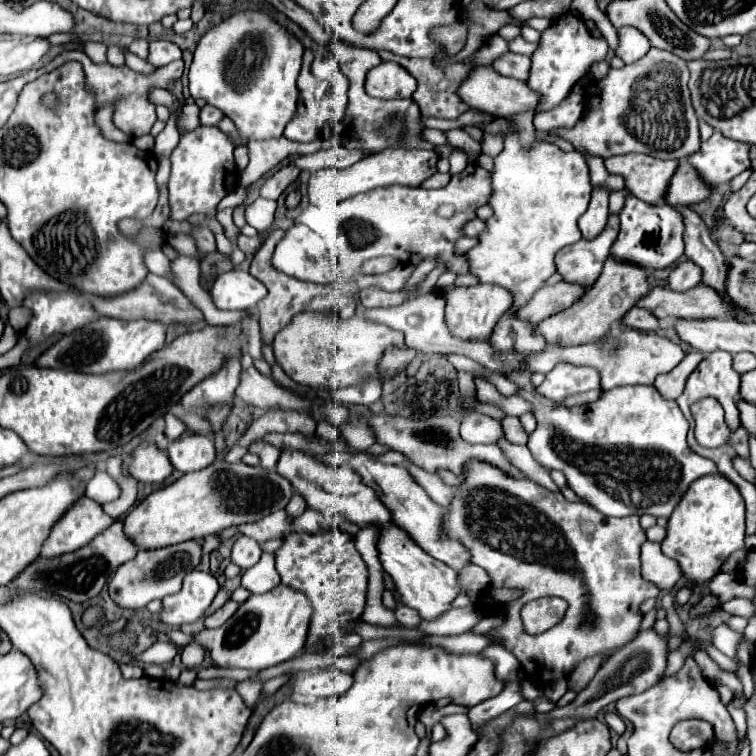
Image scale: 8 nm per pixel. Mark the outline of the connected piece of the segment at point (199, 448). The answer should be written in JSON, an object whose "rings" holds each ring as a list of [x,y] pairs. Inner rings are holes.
{"rings":[[[192,432],[170,442],[166,452],[170,456],[172,466],[182,474],[210,466],[210,462],[216,458],[214,440],[210,436],[192,434]]]}

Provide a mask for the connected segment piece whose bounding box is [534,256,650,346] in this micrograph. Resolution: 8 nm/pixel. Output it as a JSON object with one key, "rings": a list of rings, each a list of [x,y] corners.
{"rings":[[[608,256],[608,260],[604,262],[604,270],[602,270],[600,278],[570,308],[556,312],[556,314],[548,316],[546,320],[538,322],[534,326],[534,334],[542,336],[548,344],[558,344],[558,346],[588,344],[594,338],[604,336],[614,322],[620,322],[620,318],[648,290],[650,290],[650,284],[646,280],[646,270],[642,266],[636,266],[632,262]]]}

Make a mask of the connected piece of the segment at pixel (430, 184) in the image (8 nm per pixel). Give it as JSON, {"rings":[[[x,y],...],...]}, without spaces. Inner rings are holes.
{"rings":[[[437,171],[430,178],[426,179],[421,186],[426,189],[435,189],[435,187],[444,187],[451,180],[450,173],[442,173]]]}

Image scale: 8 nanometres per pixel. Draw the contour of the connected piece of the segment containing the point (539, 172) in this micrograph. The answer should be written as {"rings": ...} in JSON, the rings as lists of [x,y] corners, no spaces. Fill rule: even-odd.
{"rings":[[[516,114],[520,134],[506,138],[504,152],[494,160],[494,192],[490,196],[494,216],[486,220],[488,230],[478,236],[480,244],[466,254],[470,270],[480,282],[512,290],[512,306],[520,306],[520,302],[532,298],[556,272],[554,254],[582,238],[578,218],[586,212],[592,194],[584,156],[578,152],[562,152],[548,142],[536,142],[532,138],[532,116],[534,114]],[[524,146],[530,148],[524,150]]]}

